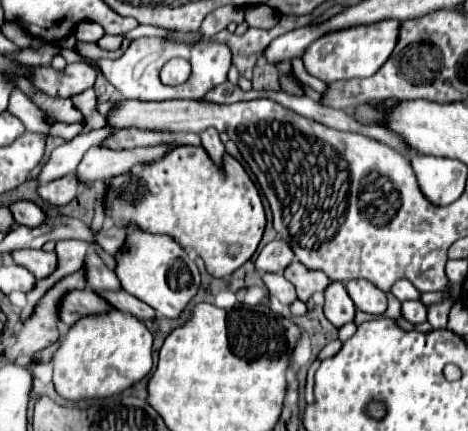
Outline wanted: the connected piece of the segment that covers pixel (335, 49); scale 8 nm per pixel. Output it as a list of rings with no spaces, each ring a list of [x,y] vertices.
[[[382,20],[370,26],[354,26],[322,36],[306,50],[302,60],[306,70],[312,76],[324,80],[326,84],[336,80],[350,80],[350,78],[370,78],[390,58],[390,54],[398,44],[398,36],[400,36],[398,20]]]

